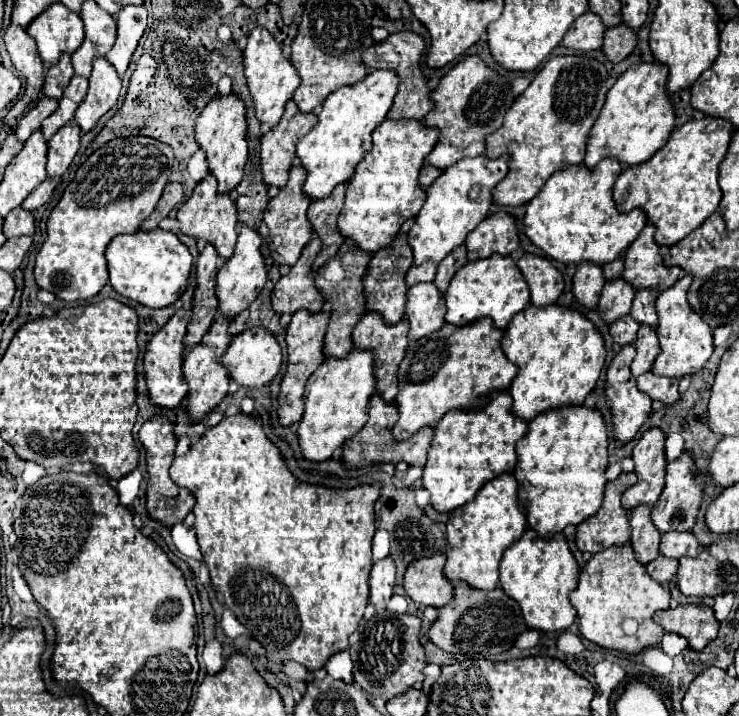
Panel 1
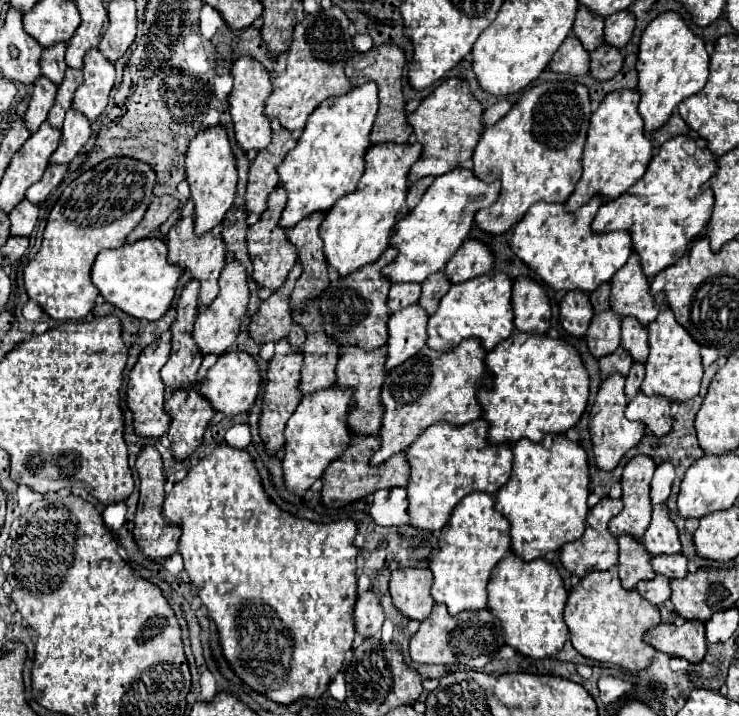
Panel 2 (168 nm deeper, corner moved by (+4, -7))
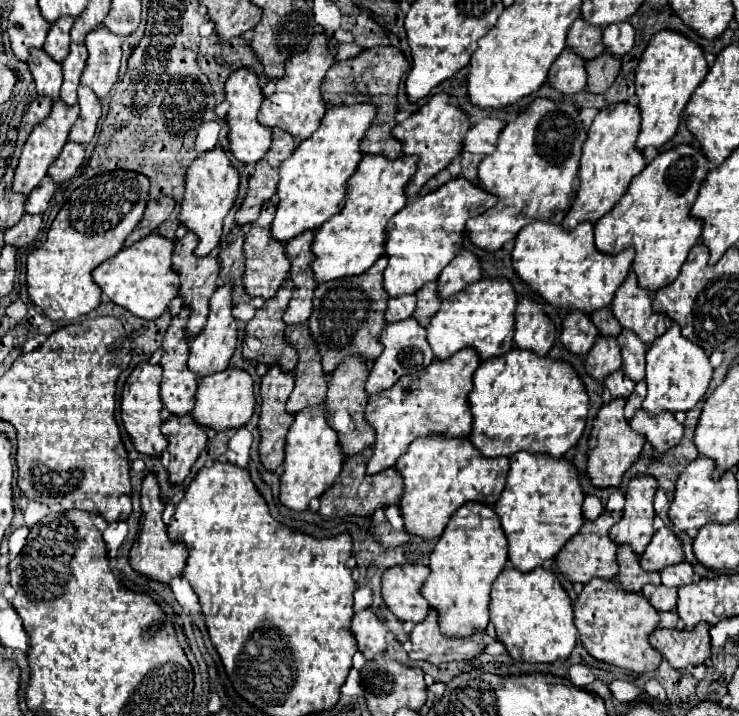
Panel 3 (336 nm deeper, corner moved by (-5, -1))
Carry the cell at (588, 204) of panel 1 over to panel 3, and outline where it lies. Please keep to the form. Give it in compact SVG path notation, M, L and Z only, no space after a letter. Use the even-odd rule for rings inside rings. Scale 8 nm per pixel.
M582 222L578 228L566 232L560 224L530 224L516 236L512 250L512 268L518 278L544 302L568 310L592 314L612 304L614 292L626 280L634 260L632 248L618 256L606 256L594 246L592 224Z

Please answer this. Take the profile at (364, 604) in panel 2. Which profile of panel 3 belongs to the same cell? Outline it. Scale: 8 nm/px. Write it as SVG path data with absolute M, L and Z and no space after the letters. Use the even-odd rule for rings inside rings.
M370 608L354 614L350 632L366 660L374 660L378 654L386 652L386 622L380 620Z

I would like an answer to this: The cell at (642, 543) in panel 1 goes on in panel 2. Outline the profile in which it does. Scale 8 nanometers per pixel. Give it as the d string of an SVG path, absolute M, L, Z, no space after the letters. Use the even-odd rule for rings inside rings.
M623 534L619 538L619 578L627 590L633 590L639 580L651 580L655 570L651 568L651 554L645 544L635 538Z

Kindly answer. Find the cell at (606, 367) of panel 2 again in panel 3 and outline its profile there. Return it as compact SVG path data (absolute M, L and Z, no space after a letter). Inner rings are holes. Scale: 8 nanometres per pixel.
M620 370L614 372L612 376L608 376L606 380L606 388L612 392L612 398L628 398L632 394L636 384L632 384L632 380L628 380Z

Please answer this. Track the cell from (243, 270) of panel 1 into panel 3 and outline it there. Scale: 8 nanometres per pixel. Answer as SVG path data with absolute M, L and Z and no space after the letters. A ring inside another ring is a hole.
M226 284L222 288L218 288L212 298L210 298L210 314L208 314L208 322L206 328L200 336L196 336L190 342L190 356L188 356L188 368L198 376L210 376L216 372L222 372L228 368L228 362L236 350L236 340L238 340L238 332L236 332L236 320L232 316L232 302L230 302L230 294L232 294L232 286Z

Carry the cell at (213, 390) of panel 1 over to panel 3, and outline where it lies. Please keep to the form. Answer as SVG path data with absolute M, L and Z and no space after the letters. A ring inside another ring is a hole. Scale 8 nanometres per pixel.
M190 414L188 416L180 416L180 420L176 420L176 416L170 416L164 424L162 424L162 434L168 438L168 452L170 452L170 464L168 464L168 480L172 486L178 486L186 480L186 476L190 474L190 468L194 466L198 454L206 448L206 428L200 428L196 422L192 422Z

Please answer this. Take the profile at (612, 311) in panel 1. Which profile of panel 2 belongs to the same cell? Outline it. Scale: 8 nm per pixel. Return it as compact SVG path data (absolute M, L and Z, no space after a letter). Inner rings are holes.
M613 310L597 312L587 330L587 344L593 356L611 354L621 342L621 316Z

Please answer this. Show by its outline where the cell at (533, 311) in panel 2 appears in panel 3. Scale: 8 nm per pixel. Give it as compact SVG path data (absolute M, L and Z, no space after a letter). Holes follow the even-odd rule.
M520 298L516 306L516 332L514 344L516 348L530 350L538 356L546 356L554 344L554 324L542 312L542 306L530 298Z

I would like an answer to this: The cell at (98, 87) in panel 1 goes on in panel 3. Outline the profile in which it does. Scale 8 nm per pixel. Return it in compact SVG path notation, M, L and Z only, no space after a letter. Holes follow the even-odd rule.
M98 24L92 32L88 32L84 42L88 48L88 60L82 72L82 84L90 86L98 98L104 98L118 80L122 40L104 24Z

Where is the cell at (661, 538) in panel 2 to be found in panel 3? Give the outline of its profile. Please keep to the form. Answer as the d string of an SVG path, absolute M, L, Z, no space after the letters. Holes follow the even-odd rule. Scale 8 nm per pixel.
M662 528L654 534L652 542L648 544L644 556L640 558L640 566L646 572L662 572L666 566L682 562L684 552L680 540L674 536L672 530Z

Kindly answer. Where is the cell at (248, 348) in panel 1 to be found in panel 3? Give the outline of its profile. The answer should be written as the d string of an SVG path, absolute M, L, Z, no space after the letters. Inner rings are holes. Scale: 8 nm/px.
M226 368L224 372L218 372L216 376L206 376L204 380L200 380L194 400L196 404L192 410L192 418L200 426L212 428L216 432L228 430L228 428L242 428L252 418L254 406L256 406L252 378L250 374L238 368Z

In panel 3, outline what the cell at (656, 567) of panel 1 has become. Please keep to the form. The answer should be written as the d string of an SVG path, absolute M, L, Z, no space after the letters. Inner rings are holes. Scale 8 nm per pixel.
M644 586L642 594L648 598L648 602L658 610L658 612L672 612L676 608L676 588L668 586Z

